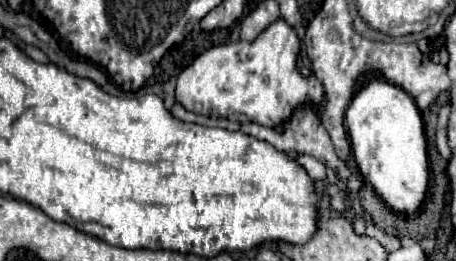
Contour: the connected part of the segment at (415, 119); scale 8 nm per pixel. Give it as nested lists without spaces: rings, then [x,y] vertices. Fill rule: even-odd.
[[[372,78],[362,88],[360,96],[362,96],[362,102],[358,102],[358,106],[356,106],[356,98],[354,98],[354,106],[350,104],[348,106],[350,112],[346,112],[346,126],[350,130],[350,142],[352,142],[352,152],[354,152],[358,170],[364,176],[364,180],[376,190],[376,194],[394,212],[414,214],[422,206],[422,202],[426,198],[426,190],[428,190],[428,154],[426,154],[426,138],[424,138],[424,124],[420,118],[420,110],[416,108],[414,100],[402,88],[390,84],[382,78]],[[360,116],[368,116],[368,122],[360,122]]]

